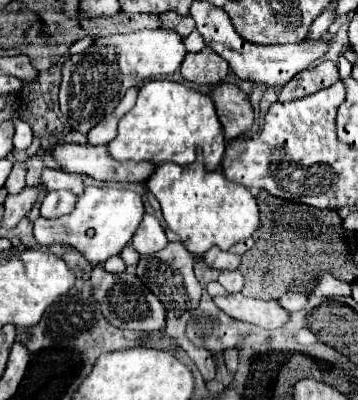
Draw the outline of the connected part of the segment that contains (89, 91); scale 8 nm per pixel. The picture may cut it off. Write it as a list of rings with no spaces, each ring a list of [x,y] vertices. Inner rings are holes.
[[[167,29],[97,39],[95,45],[91,45],[87,51],[69,55],[63,63],[63,79],[59,89],[61,115],[67,119],[73,131],[87,135],[105,115],[109,115],[119,105],[123,93],[129,87],[139,85],[145,79],[171,75],[175,69],[179,69],[185,53],[187,51],[183,39]]]

